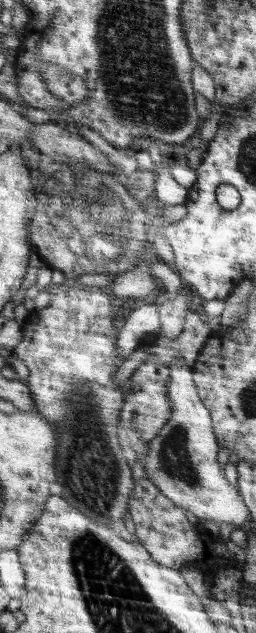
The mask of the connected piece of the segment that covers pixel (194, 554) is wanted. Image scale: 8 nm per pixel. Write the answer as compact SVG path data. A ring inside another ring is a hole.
M142 477L135 479L135 488L131 492L129 512L135 523L135 534L138 542L146 547L155 561L163 566L181 569L183 566L194 566L211 578L231 561L215 551L216 537L196 523L185 518L185 510L176 506L167 496L163 495L155 483Z

